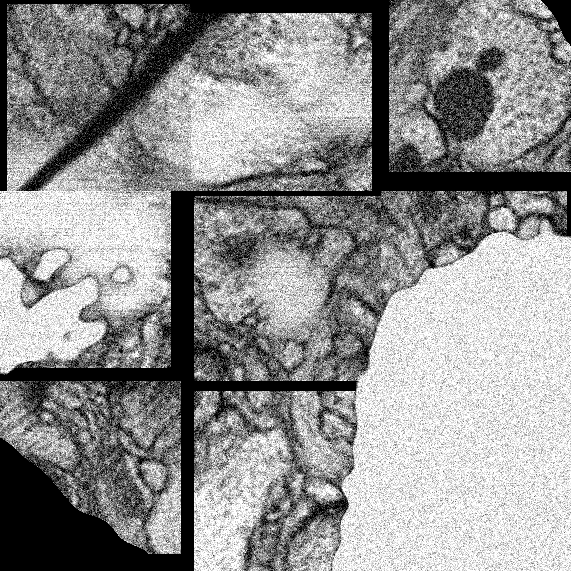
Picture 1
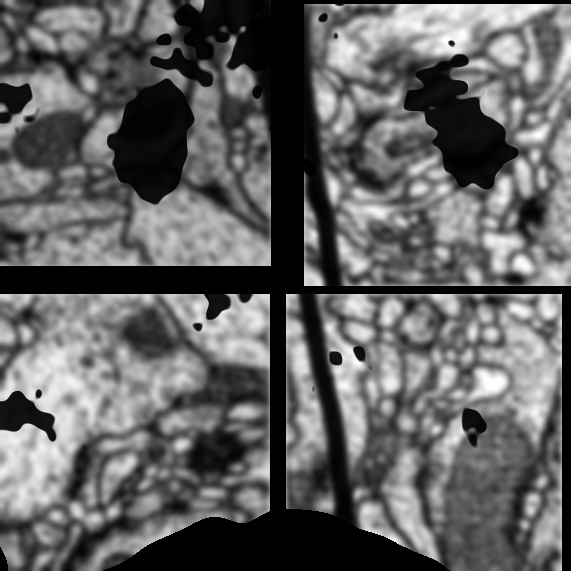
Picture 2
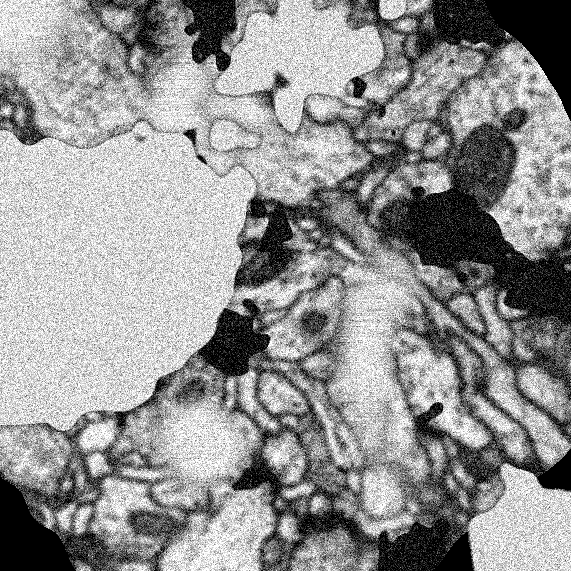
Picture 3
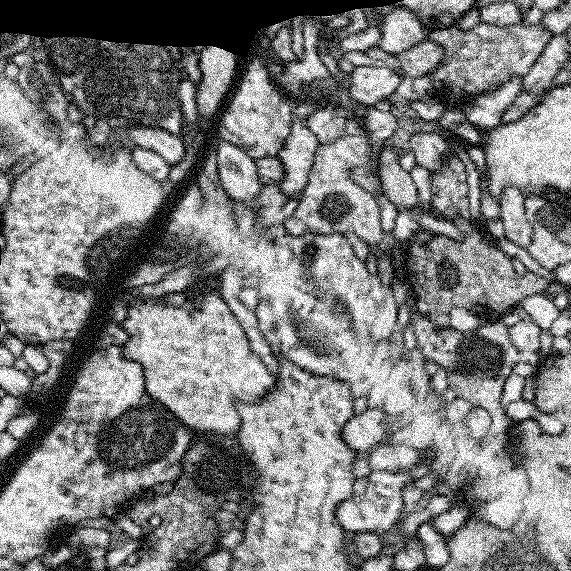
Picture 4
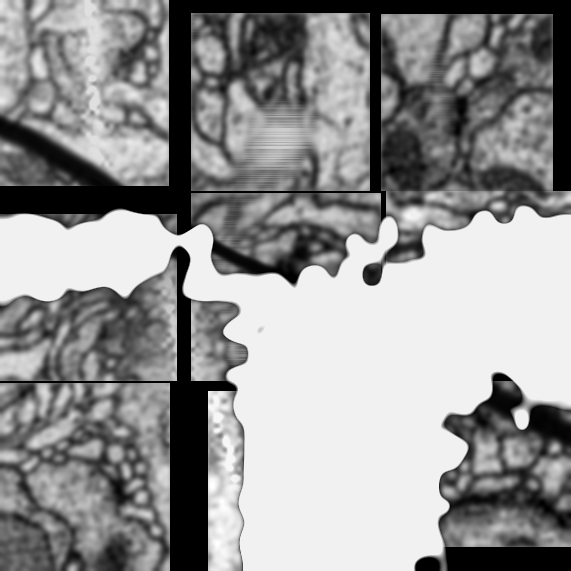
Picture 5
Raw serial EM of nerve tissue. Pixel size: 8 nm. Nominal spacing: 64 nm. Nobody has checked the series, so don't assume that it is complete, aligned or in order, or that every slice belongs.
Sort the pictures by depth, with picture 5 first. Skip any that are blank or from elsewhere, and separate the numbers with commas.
5, 1, 2, 3, 4

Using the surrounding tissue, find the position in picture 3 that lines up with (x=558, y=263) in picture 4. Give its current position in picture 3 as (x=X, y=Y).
(x=108, y=494)

